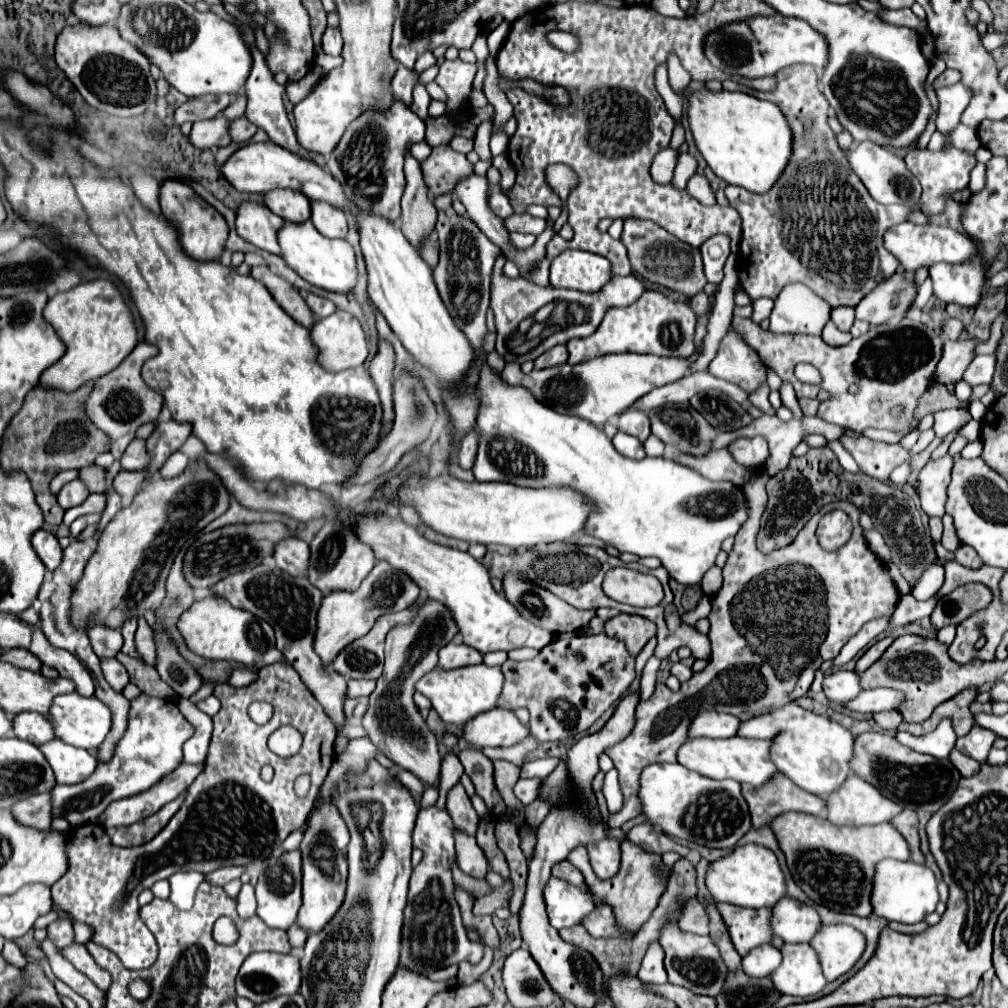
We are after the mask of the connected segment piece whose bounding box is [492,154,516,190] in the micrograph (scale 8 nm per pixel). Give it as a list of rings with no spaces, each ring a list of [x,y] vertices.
[[[506,154],[496,156],[492,164],[494,164],[494,166],[500,170],[500,174],[502,174],[500,188],[502,188],[502,190],[506,190],[506,188],[514,186],[514,180],[516,180],[516,168],[514,168],[514,164],[512,164],[512,162],[506,158]]]

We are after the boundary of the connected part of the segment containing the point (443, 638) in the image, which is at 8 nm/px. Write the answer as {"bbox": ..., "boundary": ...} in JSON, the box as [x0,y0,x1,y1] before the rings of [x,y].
{"bbox":[362,600,458,788],"boundary":[[[426,600],[418,608],[412,622],[392,628],[386,636],[384,672],[376,682],[376,690],[370,694],[370,706],[362,718],[368,740],[372,740],[372,744],[376,744],[376,748],[394,764],[412,772],[432,788],[438,788],[440,784],[442,758],[438,752],[438,740],[426,726],[426,720],[420,716],[412,694],[416,690],[416,680],[438,664],[438,650],[452,642],[456,634],[458,628],[452,620],[452,612],[448,612],[448,608],[436,600]]]}

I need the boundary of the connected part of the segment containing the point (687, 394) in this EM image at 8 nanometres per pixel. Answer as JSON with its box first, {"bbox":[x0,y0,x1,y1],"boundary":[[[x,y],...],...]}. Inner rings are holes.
{"bbox":[632,372,748,412],"boundary":[[[696,372],[696,374],[690,374],[690,376],[684,376],[678,382],[672,382],[672,384],[666,384],[662,388],[656,388],[656,390],[648,392],[632,408],[648,412],[648,410],[652,410],[656,406],[674,404],[674,402],[688,402],[696,392],[702,392],[702,390],[708,390],[708,388],[720,388],[740,404],[744,404],[748,400],[746,392],[742,392],[738,386],[728,384],[728,382],[720,380],[720,378],[714,378],[708,372]]]}

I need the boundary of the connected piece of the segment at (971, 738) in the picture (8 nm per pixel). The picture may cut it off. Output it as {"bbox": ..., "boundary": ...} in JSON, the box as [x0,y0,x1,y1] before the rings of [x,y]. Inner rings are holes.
{"bbox":[956,726,996,764],"boundary":[[[974,726],[968,736],[962,736],[958,738],[956,742],[956,748],[968,756],[972,756],[974,760],[978,760],[980,764],[986,762],[988,758],[988,752],[990,752],[990,746],[992,742],[996,740],[996,734],[992,730],[986,730],[982,726]]]}

